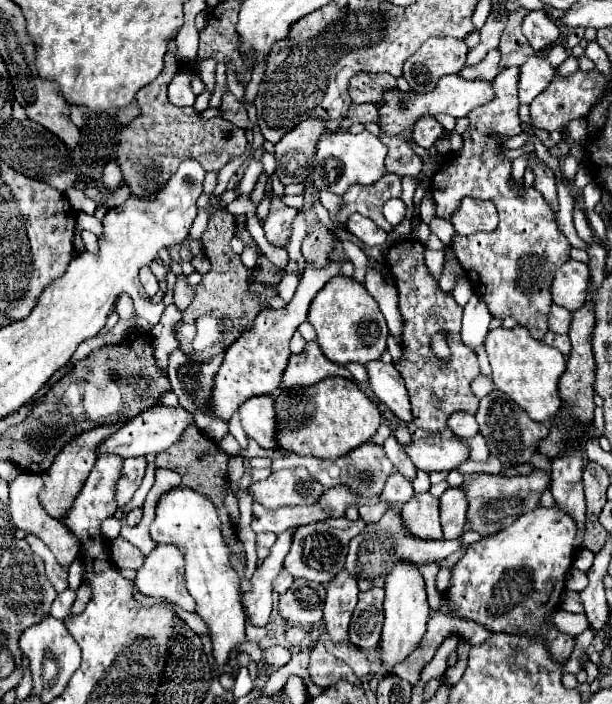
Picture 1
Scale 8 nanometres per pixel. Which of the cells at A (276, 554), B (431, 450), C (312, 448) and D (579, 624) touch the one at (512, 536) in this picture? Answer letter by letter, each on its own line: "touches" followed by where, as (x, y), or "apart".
A: apart
B: apart
C: apart
D: touches (560, 630)

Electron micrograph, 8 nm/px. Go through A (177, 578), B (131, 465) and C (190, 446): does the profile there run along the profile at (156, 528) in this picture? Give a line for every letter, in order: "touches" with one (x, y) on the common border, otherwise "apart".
A: touches (184, 569)
B: apart
C: touches (212, 501)

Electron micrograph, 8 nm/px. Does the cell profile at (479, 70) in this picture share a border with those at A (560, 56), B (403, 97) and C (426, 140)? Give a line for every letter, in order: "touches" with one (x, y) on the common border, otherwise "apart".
A: apart
B: touches (472, 80)
C: apart

